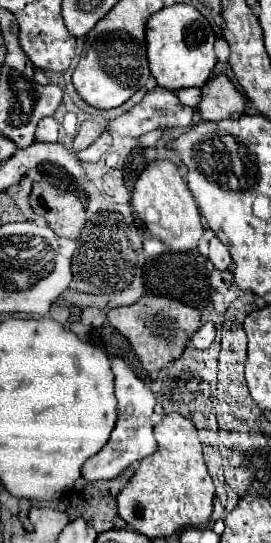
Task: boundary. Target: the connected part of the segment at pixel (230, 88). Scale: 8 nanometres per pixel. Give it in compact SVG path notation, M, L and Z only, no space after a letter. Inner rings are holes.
M226 75L212 77L202 87L202 101L198 111L204 121L238 119L246 111L248 99L234 87Z

